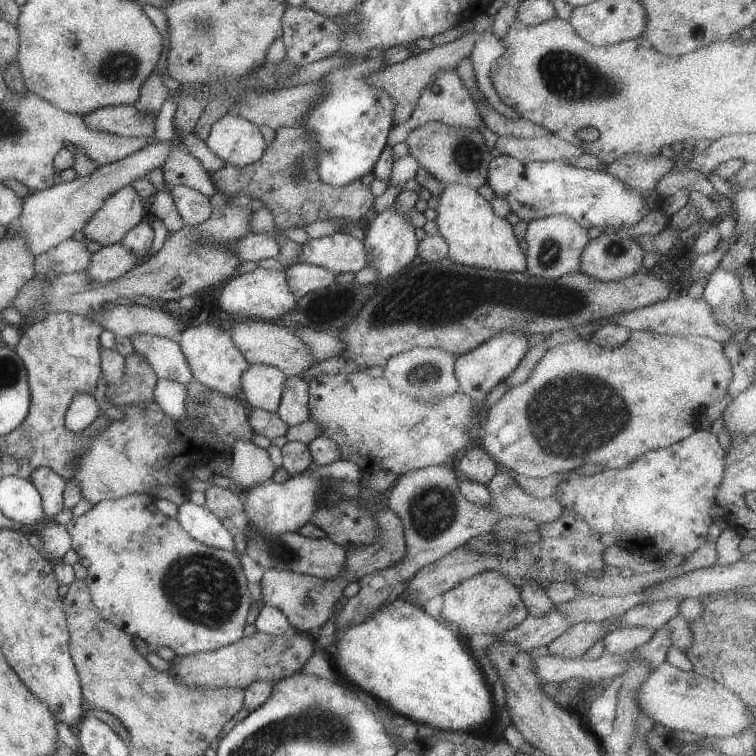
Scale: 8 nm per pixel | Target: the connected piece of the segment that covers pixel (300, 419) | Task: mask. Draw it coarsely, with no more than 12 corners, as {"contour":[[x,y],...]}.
{"contour":[[289,376],[277,408],[291,428],[309,417],[308,385]]}

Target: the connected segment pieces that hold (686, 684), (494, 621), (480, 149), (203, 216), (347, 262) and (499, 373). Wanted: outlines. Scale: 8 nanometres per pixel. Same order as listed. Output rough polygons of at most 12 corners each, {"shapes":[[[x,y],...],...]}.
{"shapes":[[[665,660],[637,690],[669,731],[732,736],[755,718],[727,687]],[[481,572],[441,594],[463,639],[498,638],[528,616],[520,590]],[[429,121],[408,155],[443,186],[476,190],[492,157],[477,130]],[[182,185],[167,189],[183,225],[209,218],[209,200]],[[347,233],[310,239],[297,263],[338,273],[367,266],[363,240]],[[497,332],[456,356],[460,393],[484,400],[519,364],[529,336]]]}

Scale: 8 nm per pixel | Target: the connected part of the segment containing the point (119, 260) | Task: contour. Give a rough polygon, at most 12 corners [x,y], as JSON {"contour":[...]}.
{"contour":[[119,243],[91,254],[83,274],[93,282],[119,278],[137,256]]}

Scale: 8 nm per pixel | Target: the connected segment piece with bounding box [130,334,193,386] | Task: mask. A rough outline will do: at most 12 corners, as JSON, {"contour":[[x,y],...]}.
{"contour":[[135,334],[143,354],[156,379],[181,386],[193,374],[177,341]]}

